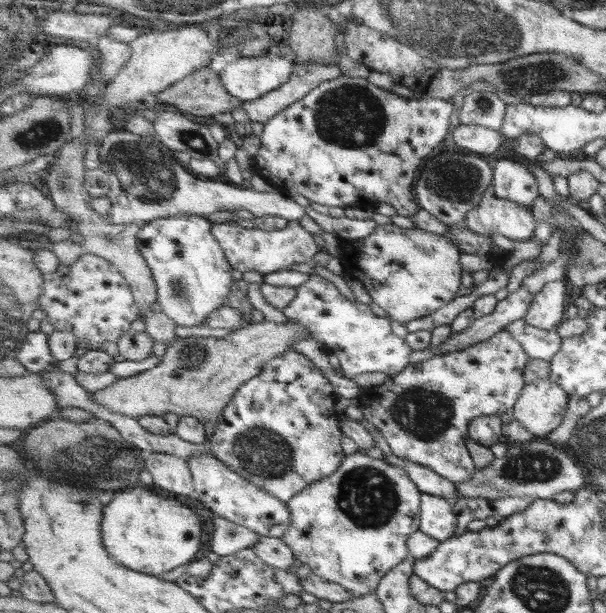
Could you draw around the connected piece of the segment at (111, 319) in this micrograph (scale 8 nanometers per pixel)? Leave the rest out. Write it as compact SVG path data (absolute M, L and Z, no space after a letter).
M86 253L73 265L61 263L55 273L46 273L41 309L52 319L58 331L72 332L86 341L90 350L103 350L108 343L118 343L132 331L136 319L142 317L133 287L108 259Z

